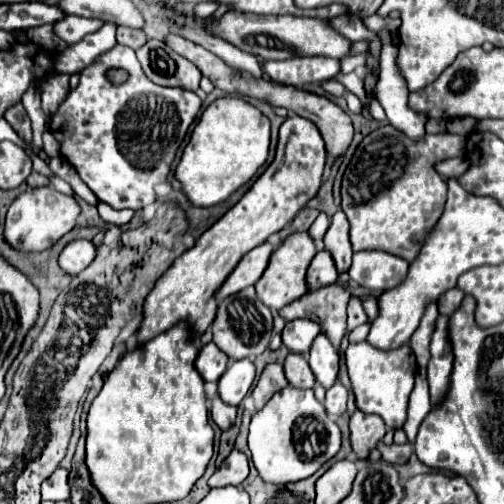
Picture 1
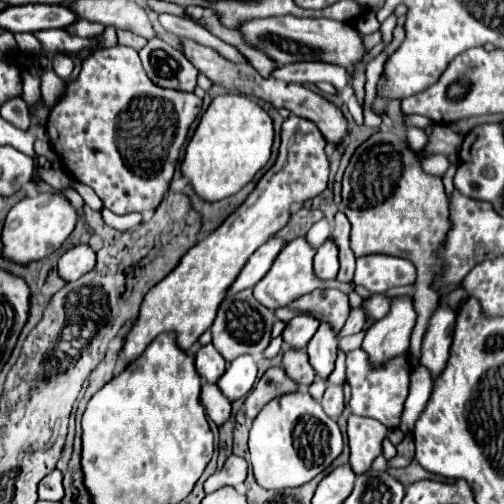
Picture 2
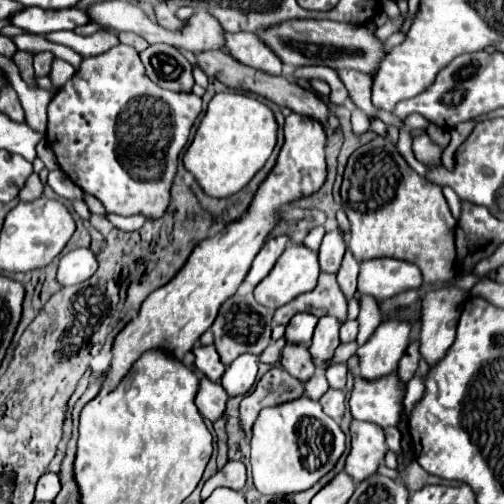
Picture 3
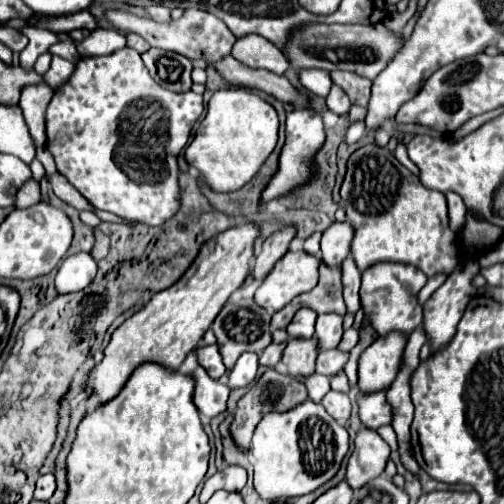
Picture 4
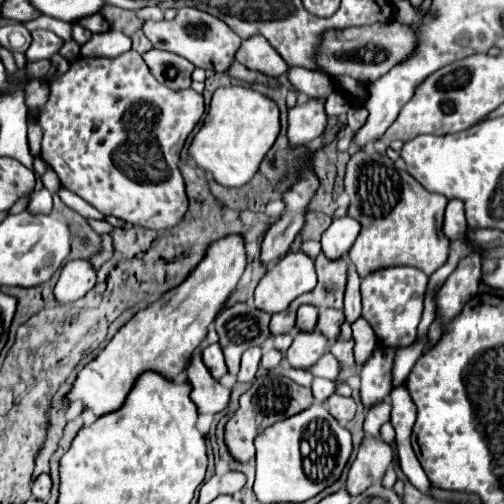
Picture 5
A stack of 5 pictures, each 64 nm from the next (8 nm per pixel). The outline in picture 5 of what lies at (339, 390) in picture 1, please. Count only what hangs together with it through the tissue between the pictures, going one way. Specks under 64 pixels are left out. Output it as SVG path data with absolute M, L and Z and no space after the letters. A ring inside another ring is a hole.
M332 394L326 402L328 402L330 414L340 422L340 426L346 426L356 414L356 402L352 398L344 398L340 394Z

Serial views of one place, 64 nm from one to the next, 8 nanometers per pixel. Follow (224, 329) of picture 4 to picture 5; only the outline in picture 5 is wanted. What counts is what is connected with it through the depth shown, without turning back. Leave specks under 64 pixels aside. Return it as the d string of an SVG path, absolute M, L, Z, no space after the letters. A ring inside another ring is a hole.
M238 302L224 308L216 318L216 332L220 336L220 346L226 356L228 372L232 376L240 370L240 358L250 346L262 346L270 336L268 330L270 314L258 308Z

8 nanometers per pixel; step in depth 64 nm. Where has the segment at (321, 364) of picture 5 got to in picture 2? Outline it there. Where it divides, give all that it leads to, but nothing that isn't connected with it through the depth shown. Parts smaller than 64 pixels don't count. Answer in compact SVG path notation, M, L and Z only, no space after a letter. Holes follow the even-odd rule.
M360 332L360 334L356 334L356 336L348 336L348 338L342 338L340 340L340 350L342 352L352 352L352 350L356 350L356 348L360 348L360 344L362 344L362 338L364 338L364 332Z

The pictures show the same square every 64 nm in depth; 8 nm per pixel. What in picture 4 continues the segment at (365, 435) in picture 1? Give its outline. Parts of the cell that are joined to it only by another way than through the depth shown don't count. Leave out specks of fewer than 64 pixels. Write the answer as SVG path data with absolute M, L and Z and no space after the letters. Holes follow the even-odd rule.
M362 428L356 436L354 452L348 460L346 482L350 484L350 488L358 490L374 478L378 478L384 472L388 458L390 446L380 438L380 434Z

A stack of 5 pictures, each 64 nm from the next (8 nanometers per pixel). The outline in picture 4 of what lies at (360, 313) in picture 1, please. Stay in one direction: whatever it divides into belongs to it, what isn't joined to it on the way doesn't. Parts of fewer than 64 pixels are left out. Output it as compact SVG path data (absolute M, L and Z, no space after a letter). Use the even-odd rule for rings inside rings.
M350 328L350 330L344 330L344 336L336 348L342 352L350 352L356 344L358 344L358 332L354 328Z

